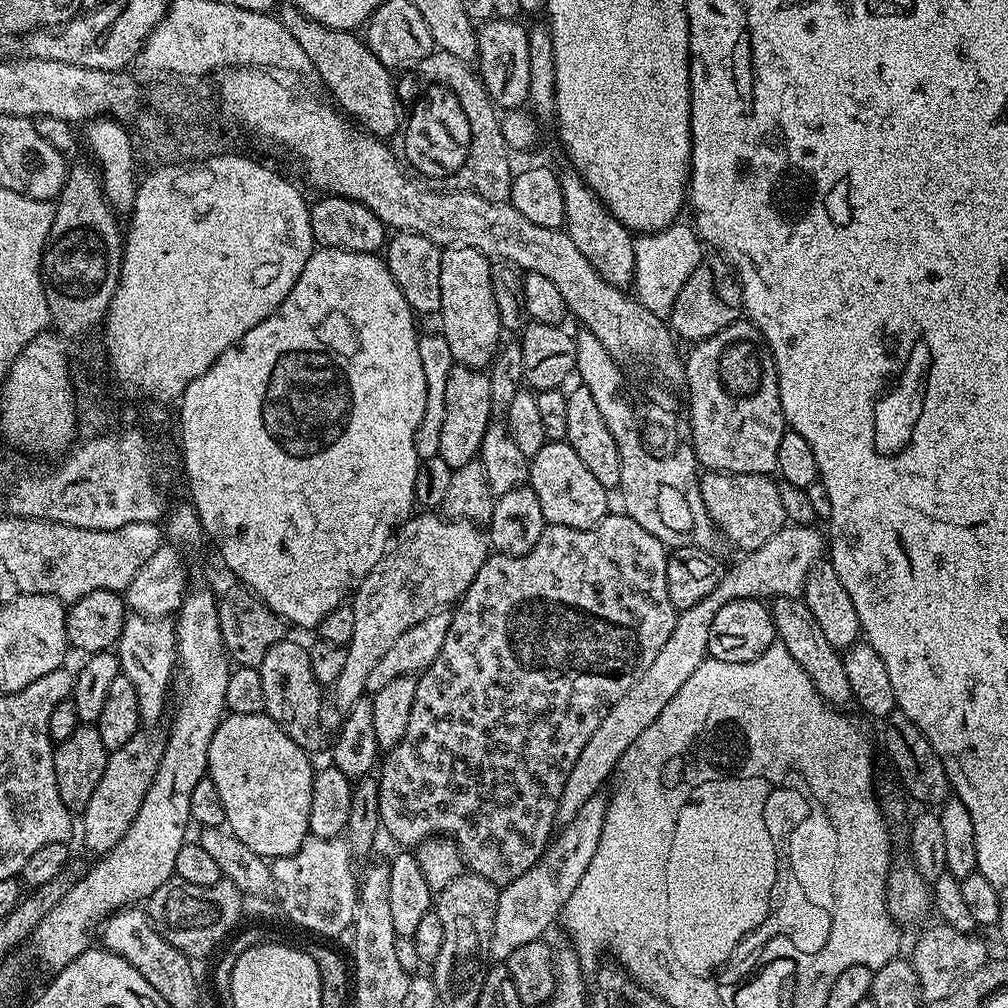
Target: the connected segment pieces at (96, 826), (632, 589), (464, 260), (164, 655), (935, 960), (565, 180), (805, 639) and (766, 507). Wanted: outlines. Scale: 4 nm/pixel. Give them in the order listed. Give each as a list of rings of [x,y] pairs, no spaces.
[[[141,730],[136,736],[126,742],[126,746],[113,749],[106,764],[106,770],[102,774],[102,779],[98,782],[97,790],[94,790],[93,797],[84,807],[82,813],[82,824],[84,828],[84,840],[87,846],[95,855],[103,856],[125,836],[129,829],[130,822],[141,809],[142,799],[145,798],[150,784],[157,774],[158,766],[161,764],[164,753],[163,743],[148,740],[147,731]]]
[[[609,514],[592,528],[548,524],[534,550],[525,556],[489,555],[474,582],[470,582],[455,605],[450,630],[446,630],[446,642],[442,642],[438,658],[434,658],[432,665],[419,673],[414,706],[410,710],[410,722],[406,722],[402,742],[387,749],[379,765],[378,806],[383,831],[389,832],[400,846],[419,846],[426,840],[440,838],[447,833],[459,848],[469,873],[486,878],[497,886],[514,882],[514,878],[522,878],[522,874],[538,862],[550,843],[558,802],[562,798],[562,786],[566,786],[566,778],[570,778],[570,770],[574,770],[574,762],[578,762],[578,754],[582,754],[582,746],[594,738],[594,730],[598,730],[602,718],[606,718],[614,702],[618,702],[618,698],[622,698],[622,694],[626,694],[626,690],[630,690],[630,686],[634,686],[634,682],[650,670],[650,662],[658,658],[658,650],[662,650],[666,638],[670,638],[670,630],[674,630],[678,610],[670,602],[670,590],[666,590],[669,555],[669,549],[658,542],[650,530],[642,530],[634,518],[623,514]]]
[[[444,248],[441,254],[441,284],[439,327],[446,342],[450,342],[453,361],[467,368],[487,369],[502,344],[489,257],[473,248]]]
[[[129,615],[124,621],[120,643],[114,649],[120,658],[120,671],[134,682],[138,694],[140,719],[145,725],[152,724],[164,712],[168,704],[168,687],[173,687],[176,659],[176,626],[171,619],[155,616]]]
[[[936,922],[933,928],[928,928],[916,940],[910,959],[914,966],[914,974],[918,974],[920,999],[927,1002],[941,1000],[949,996],[955,988],[959,988],[974,970],[978,970],[990,959],[988,944],[979,940],[979,935],[959,932],[954,926]]]
[[[561,171],[559,177],[562,186],[562,202],[564,203],[564,228],[570,242],[574,242],[574,246],[578,246],[578,251],[586,257],[586,262],[590,262],[590,266],[594,266],[594,270],[598,270],[598,274],[602,274],[602,278],[606,278],[606,282],[610,282],[610,286],[627,289],[634,278],[634,246],[636,242],[633,233],[629,232],[626,226],[622,226],[622,222],[618,222],[618,218],[614,218],[614,214],[608,212],[608,208],[598,198],[598,194],[594,190],[590,190],[590,186],[580,177],[579,172],[567,171]]]
[[[791,596],[775,597],[771,610],[779,643],[784,644],[786,650],[790,650],[790,654],[794,654],[794,662],[798,662],[802,670],[806,670],[808,677],[815,682],[820,695],[836,706],[849,703],[852,700],[852,691],[850,682],[846,679],[843,659],[838,655],[837,649],[832,648],[830,642],[826,642],[826,633],[818,627],[818,621],[814,619],[814,614],[810,614],[803,599]]]
[[[705,471],[700,476],[700,489],[702,490],[702,502],[706,502],[706,510],[717,532],[724,537],[729,545],[737,544],[740,550],[751,550],[762,546],[780,529],[785,527],[786,517],[782,510],[782,498],[780,486],[771,475],[762,474],[734,474],[733,472]]]

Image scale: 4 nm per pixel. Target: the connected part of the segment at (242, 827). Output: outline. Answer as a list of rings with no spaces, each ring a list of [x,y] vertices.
[[[228,714],[221,720],[214,738],[210,738],[207,779],[218,786],[218,795],[222,797],[224,824],[250,850],[259,856],[275,858],[294,854],[309,839],[310,798],[312,797],[312,777],[314,767],[308,761],[309,753],[294,743],[283,728],[267,714]]]

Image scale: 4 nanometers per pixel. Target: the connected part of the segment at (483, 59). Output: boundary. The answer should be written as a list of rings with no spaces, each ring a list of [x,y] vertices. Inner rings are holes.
[[[493,18],[479,29],[478,69],[488,97],[500,110],[520,110],[525,107],[530,90],[530,46],[528,28],[516,20]]]

